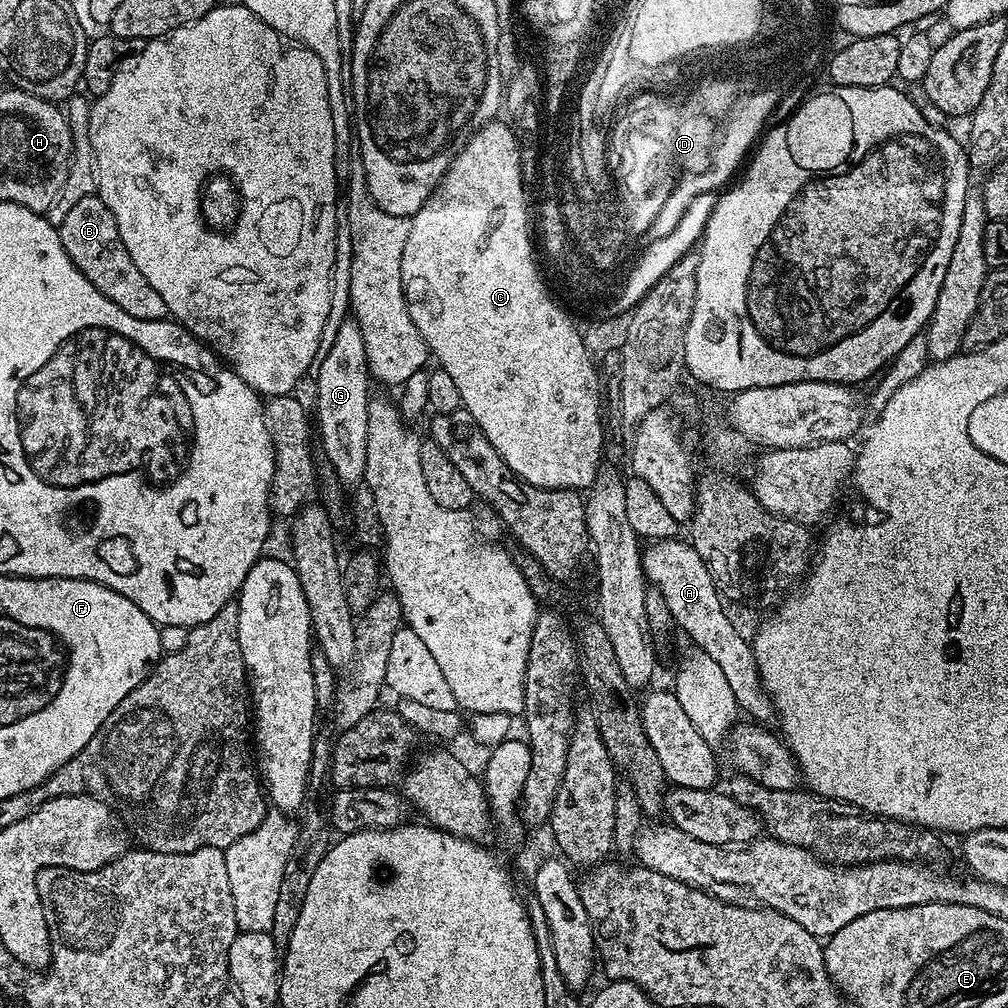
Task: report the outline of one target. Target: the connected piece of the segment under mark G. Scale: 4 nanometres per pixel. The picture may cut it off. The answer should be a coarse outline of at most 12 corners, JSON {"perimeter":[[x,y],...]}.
{"perimeter":[[355,319],[316,372],[318,444],[345,486],[366,470],[370,373]]}

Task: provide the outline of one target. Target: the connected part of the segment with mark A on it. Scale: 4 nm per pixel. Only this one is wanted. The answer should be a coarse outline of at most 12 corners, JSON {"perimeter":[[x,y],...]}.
{"perimeter":[[651,541],[645,579],[719,665],[739,709],[773,719],[751,643],[689,541]]}

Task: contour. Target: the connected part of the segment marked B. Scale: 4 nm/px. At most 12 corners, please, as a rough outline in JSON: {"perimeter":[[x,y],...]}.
{"perimeter":[[99,195],[58,225],[70,262],[114,306],[163,320]]}

